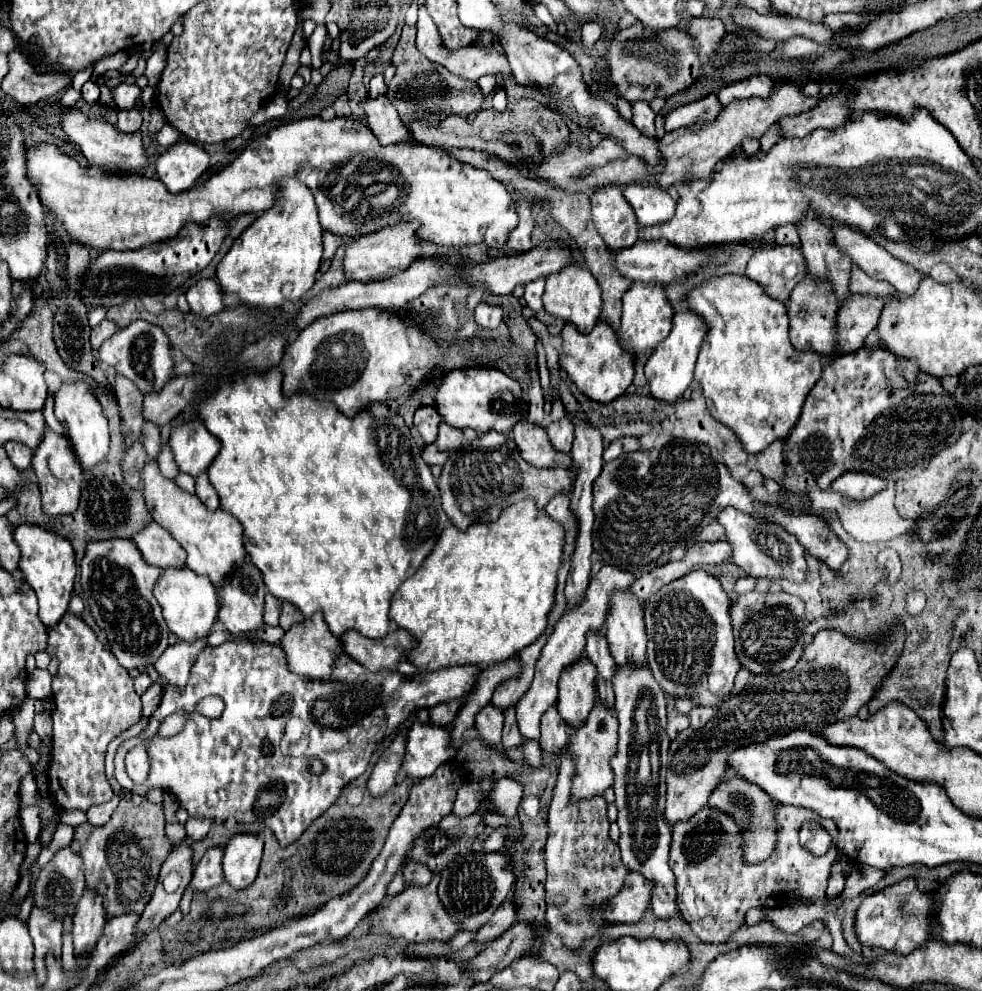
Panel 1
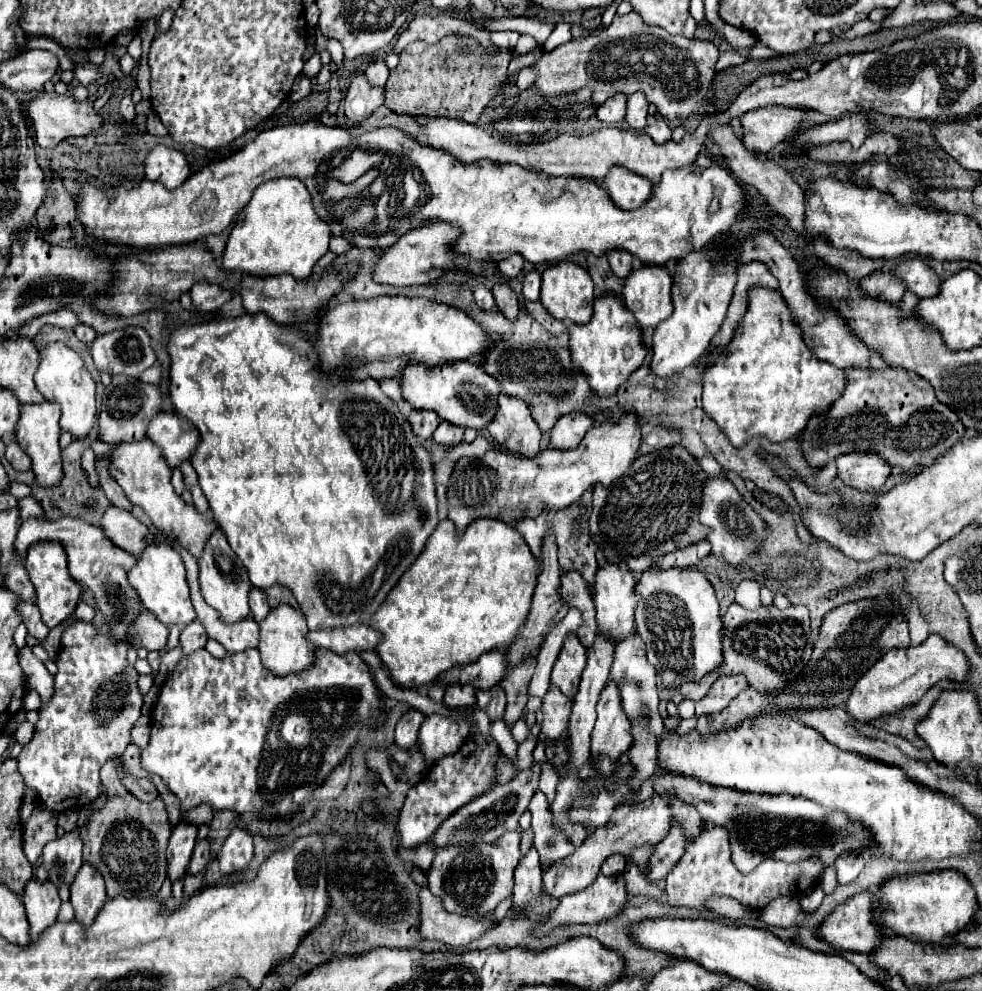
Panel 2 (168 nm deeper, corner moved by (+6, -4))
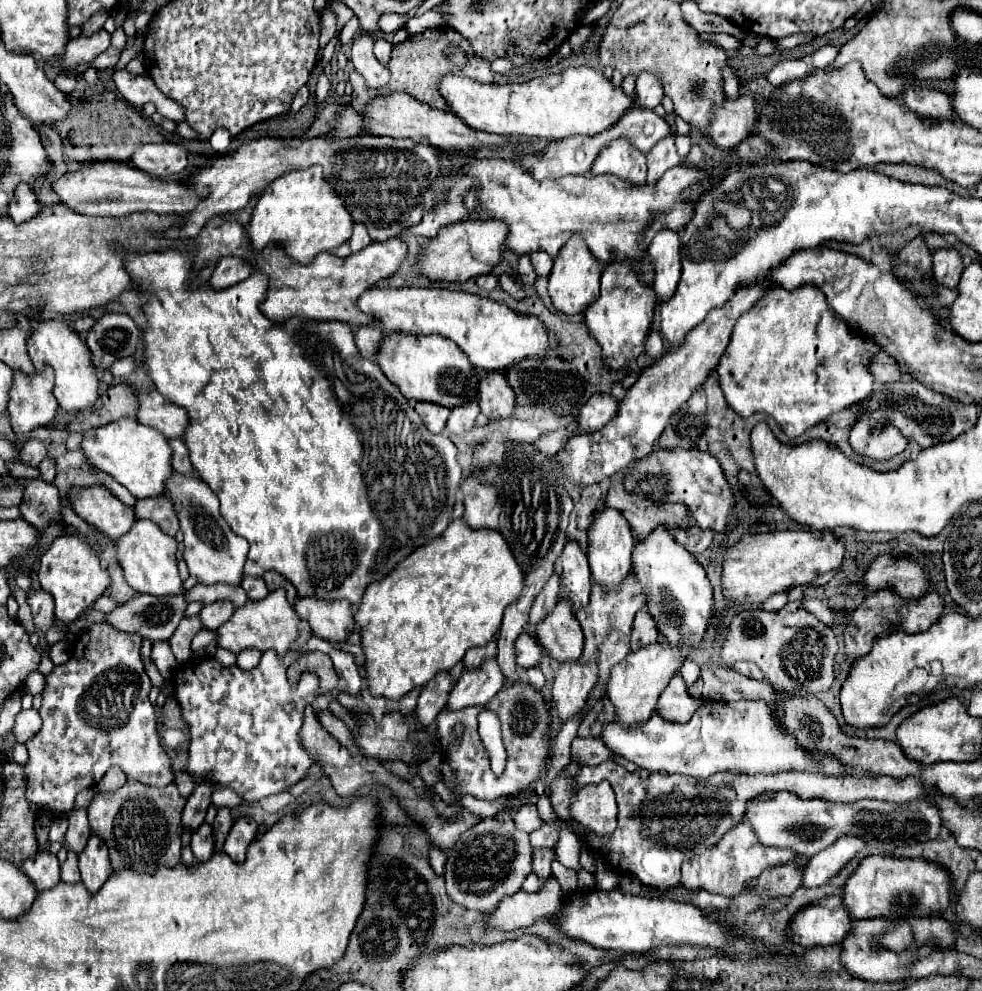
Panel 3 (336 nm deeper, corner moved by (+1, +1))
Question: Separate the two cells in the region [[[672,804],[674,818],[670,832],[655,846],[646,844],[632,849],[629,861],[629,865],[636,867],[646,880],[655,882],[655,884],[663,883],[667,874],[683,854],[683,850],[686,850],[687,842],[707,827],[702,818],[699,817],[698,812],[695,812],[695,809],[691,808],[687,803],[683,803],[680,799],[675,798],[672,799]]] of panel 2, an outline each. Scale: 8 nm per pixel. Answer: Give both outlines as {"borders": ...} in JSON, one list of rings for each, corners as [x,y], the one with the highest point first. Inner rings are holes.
{"borders":[[[[675,798],[672,799],[672,804],[674,818],[670,832],[655,845],[651,857],[651,872],[648,877],[655,884],[663,883],[683,850],[686,850],[687,842],[707,827],[698,812],[687,803]]],[[[646,844],[632,849],[631,852],[629,865],[636,867],[646,880],[649,880],[648,875],[651,872],[651,857],[654,849],[654,845]]]]}

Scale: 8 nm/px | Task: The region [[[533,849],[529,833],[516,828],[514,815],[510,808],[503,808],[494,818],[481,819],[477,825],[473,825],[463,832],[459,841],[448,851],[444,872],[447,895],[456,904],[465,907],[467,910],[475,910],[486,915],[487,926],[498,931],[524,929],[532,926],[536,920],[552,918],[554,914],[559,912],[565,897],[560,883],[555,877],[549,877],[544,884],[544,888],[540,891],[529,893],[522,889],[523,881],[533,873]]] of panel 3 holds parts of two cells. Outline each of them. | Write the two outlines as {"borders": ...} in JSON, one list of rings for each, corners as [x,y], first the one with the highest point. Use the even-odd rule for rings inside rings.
{"borders":[[[[503,808],[494,818],[481,819],[448,851],[444,872],[447,895],[467,910],[483,915],[494,911],[503,899],[522,890],[523,881],[533,873],[533,849],[529,833],[516,828],[510,808]]],[[[549,877],[540,891],[529,893],[519,890],[513,896],[506,897],[497,909],[486,914],[490,929],[514,931],[528,928],[539,919],[552,918],[559,912],[564,893],[555,877]]]]}

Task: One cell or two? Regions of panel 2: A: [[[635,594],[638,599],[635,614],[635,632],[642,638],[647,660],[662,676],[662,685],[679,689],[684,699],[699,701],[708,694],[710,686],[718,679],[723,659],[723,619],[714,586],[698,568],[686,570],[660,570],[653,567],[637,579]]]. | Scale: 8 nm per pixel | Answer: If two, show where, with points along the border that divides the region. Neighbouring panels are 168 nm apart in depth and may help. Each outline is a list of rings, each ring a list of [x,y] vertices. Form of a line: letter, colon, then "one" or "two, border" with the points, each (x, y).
A: two, border (717, 674), (713, 671), (699, 680), (682, 683), (677, 688)

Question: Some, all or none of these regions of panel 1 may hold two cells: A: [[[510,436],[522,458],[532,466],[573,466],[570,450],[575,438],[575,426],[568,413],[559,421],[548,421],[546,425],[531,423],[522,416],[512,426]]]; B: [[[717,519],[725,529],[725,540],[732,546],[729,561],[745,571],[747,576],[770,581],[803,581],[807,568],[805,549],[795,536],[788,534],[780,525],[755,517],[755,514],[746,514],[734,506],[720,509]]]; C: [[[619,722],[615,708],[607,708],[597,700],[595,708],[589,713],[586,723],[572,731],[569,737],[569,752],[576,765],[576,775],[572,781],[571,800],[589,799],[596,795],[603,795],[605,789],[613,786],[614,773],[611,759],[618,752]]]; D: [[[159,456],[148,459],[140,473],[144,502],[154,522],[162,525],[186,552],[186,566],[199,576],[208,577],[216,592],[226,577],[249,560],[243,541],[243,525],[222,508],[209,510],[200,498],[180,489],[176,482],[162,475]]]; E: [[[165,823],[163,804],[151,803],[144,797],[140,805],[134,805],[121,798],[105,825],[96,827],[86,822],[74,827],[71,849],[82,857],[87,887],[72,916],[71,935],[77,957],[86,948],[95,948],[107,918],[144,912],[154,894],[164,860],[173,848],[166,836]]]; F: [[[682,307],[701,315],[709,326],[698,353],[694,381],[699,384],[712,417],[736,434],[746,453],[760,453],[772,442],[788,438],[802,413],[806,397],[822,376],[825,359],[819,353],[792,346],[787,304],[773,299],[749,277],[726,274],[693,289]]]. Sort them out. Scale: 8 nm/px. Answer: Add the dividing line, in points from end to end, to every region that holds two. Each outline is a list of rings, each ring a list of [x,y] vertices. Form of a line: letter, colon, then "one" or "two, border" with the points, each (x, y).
A: two, border (546, 425), (546, 434), (552, 447), (557, 451), (569, 454)
B: one
C: one
D: one
E: two, border (87, 888), (90, 888), (103, 899), (102, 906), (107, 917)
F: one

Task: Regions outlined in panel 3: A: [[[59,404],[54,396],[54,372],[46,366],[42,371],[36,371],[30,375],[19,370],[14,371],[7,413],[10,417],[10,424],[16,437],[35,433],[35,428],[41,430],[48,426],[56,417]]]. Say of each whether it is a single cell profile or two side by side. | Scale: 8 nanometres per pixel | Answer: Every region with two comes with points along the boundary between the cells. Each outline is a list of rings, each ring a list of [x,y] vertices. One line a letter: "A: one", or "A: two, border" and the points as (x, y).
A: one

